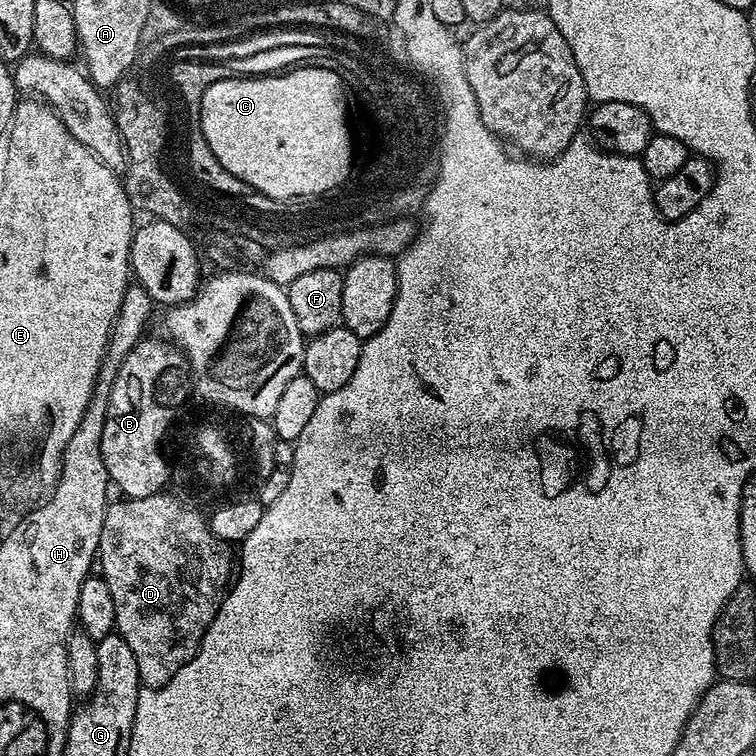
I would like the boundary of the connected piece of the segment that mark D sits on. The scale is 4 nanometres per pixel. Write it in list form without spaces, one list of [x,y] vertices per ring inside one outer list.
[[[161,490],[146,498],[113,499],[102,522],[98,553],[99,571],[114,598],[115,631],[134,650],[140,683],[146,688],[161,688],[196,656],[234,576],[233,549],[231,552],[231,547],[213,534],[207,519],[200,517],[195,507],[166,493]]]

